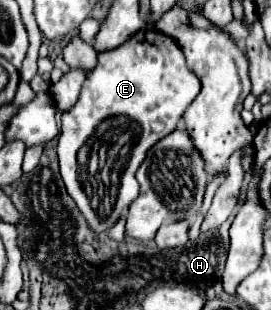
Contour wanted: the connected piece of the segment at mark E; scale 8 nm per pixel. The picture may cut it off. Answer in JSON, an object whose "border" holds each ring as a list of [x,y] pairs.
{"border":[[[139,31],[123,47],[99,53],[97,67],[87,75],[77,105],[61,117],[61,133],[57,145],[61,177],[67,193],[73,197],[95,235],[109,231],[119,221],[123,211],[129,209],[131,201],[139,195],[139,183],[135,179],[137,167],[143,163],[147,151],[151,145],[155,145],[155,141],[161,141],[167,137],[167,133],[177,129],[185,109],[193,103],[199,91],[201,83],[187,69],[183,51],[171,37],[159,31]]]}

